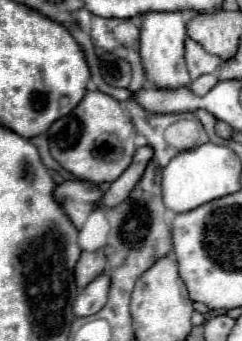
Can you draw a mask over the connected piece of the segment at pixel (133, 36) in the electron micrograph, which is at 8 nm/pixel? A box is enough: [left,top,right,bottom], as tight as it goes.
[115,16,142,51]

